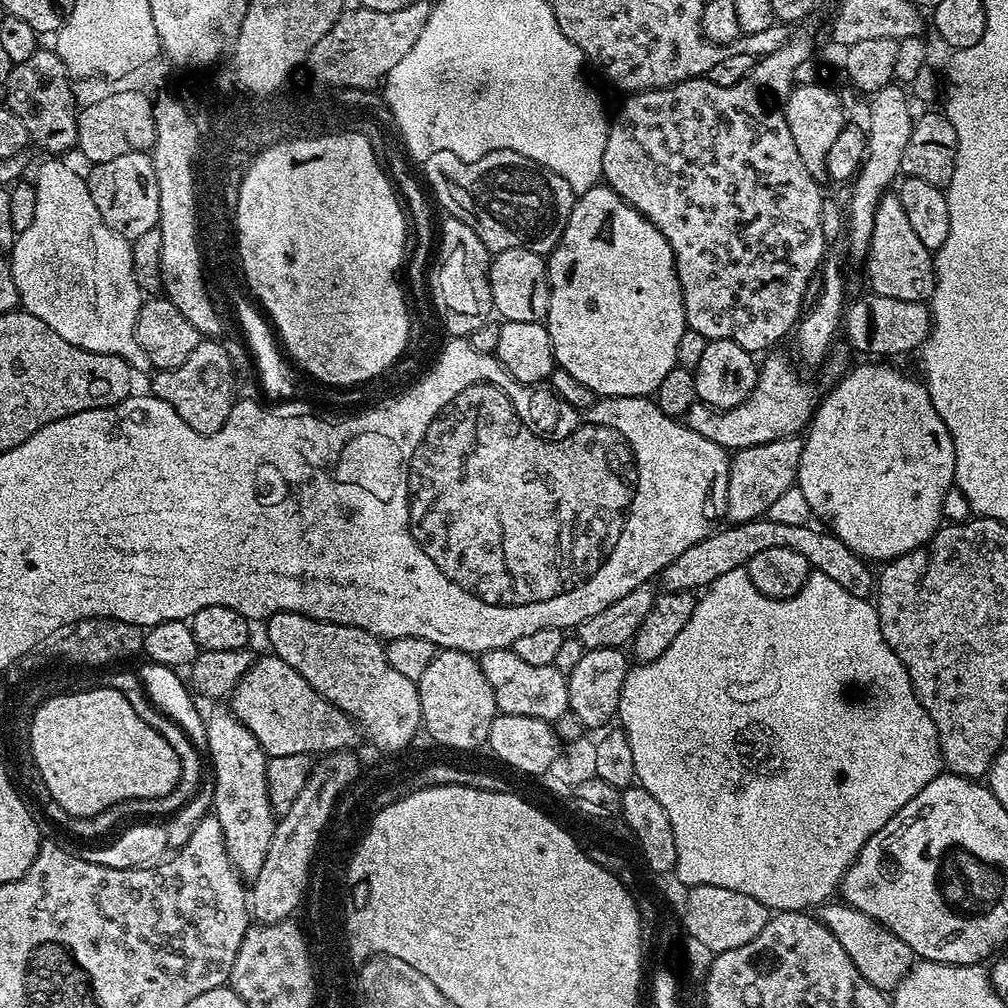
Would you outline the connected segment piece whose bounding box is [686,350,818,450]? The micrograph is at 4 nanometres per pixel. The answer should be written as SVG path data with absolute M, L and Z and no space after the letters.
M780 350L765 355L763 360L756 374L754 390L750 390L746 402L725 412L714 409L709 404L697 402L690 406L688 411L688 428L694 430L694 434L702 434L702 438L726 450L762 446L762 442L774 442L787 436L800 436L812 422L812 413L816 410L818 396L812 393L810 385L800 381L795 366L780 353Z

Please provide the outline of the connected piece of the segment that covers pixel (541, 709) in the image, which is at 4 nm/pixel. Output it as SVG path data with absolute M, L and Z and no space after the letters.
M495 648L479 653L480 669L486 674L486 682L490 682L490 690L494 690L496 711L500 714L522 714L522 718L538 718L555 722L559 716L568 712L568 677L551 664L550 666L533 666L523 658L518 658L511 648Z

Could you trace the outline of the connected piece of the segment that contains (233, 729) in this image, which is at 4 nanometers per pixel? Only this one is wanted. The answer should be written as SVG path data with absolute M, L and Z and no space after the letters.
M227 707L216 708L206 716L208 727L207 755L212 755L210 772L216 780L212 807L222 825L226 838L226 854L245 881L258 878L262 862L266 862L266 850L270 850L270 838L274 838L278 819L270 806L266 786L268 756L263 746L238 722L238 718Z

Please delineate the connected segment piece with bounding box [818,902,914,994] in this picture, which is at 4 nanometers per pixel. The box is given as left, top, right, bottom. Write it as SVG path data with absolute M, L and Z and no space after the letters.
M828 902L819 909L818 919L831 930L834 938L838 938L838 942L842 942L842 950L846 950L850 962L858 966L858 974L862 974L862 978L866 978L866 982L879 992L891 993L912 969L914 954L910 946L906 946L898 934L870 918L870 914L862 914L843 902Z

